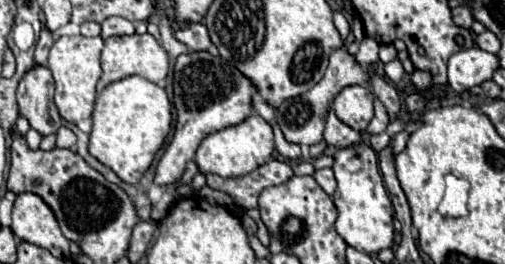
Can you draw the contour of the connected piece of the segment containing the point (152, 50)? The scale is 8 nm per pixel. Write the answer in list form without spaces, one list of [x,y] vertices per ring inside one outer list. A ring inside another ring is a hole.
[[[133,34],[133,36],[117,36],[117,38],[107,38],[105,40],[105,48],[101,52],[101,68],[103,68],[103,76],[97,84],[97,92],[101,92],[107,84],[127,78],[127,76],[143,76],[149,82],[163,82],[167,72],[169,72],[169,58],[167,52],[163,50],[163,46],[157,44],[157,40],[151,34]]]

